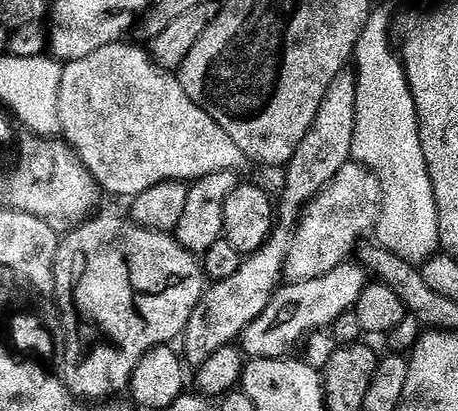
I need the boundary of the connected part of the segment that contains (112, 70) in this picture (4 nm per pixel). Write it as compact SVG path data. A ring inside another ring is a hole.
M125 41L113 42L111 46L105 46L92 52L92 56L84 56L84 60L68 62L62 67L59 96L61 137L66 145L71 146L78 153L78 158L88 168L91 176L97 180L99 187L105 193L107 190L110 194L119 194L120 197L126 198L125 200L132 200L140 192L148 192L148 188L152 188L156 184L165 182L193 184L198 179L212 176L216 172L225 172L225 170L242 172L242 169L248 166L248 159L244 156L244 152L240 152L240 148L236 148L236 140L232 140L232 136L228 136L228 132L224 132L224 128L220 128L220 124L216 124L216 120L212 120L212 116L208 116L208 112L204 112L204 108L200 108L190 99L188 92L184 92L181 82L171 71L163 70L162 67L155 64L153 58L143 47L141 50L138 46L126 45Z

